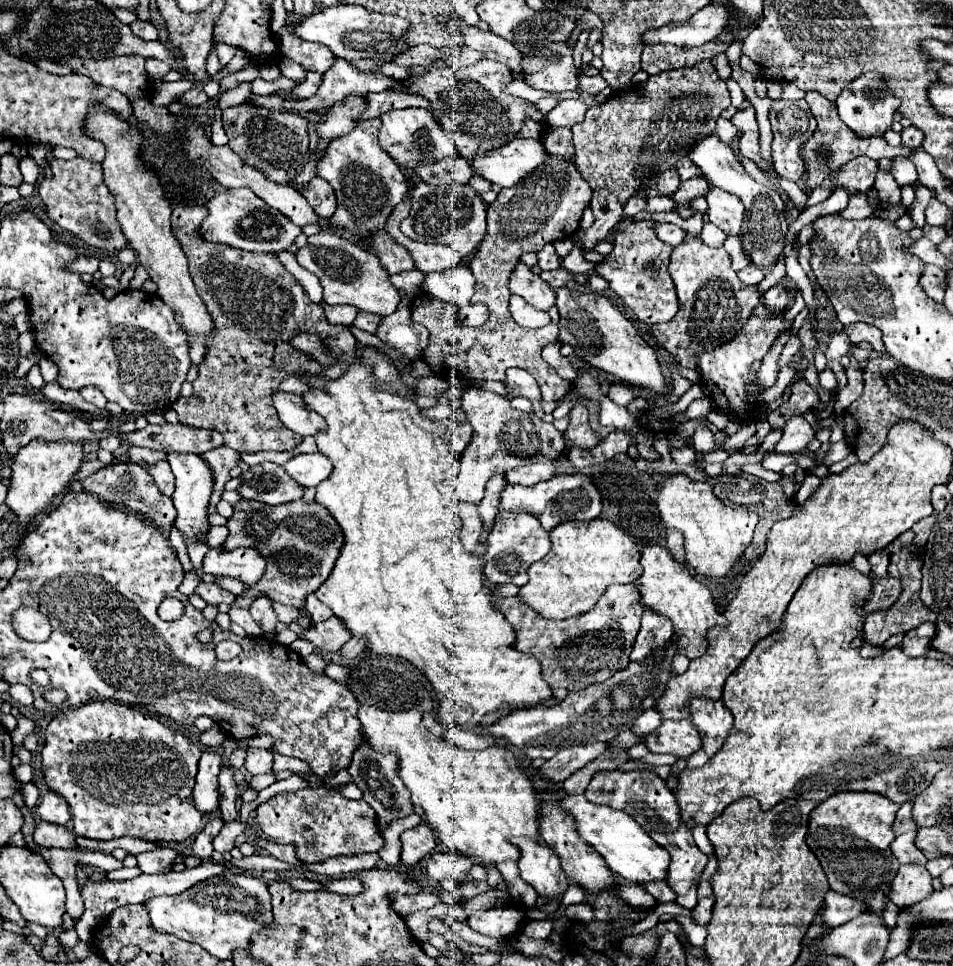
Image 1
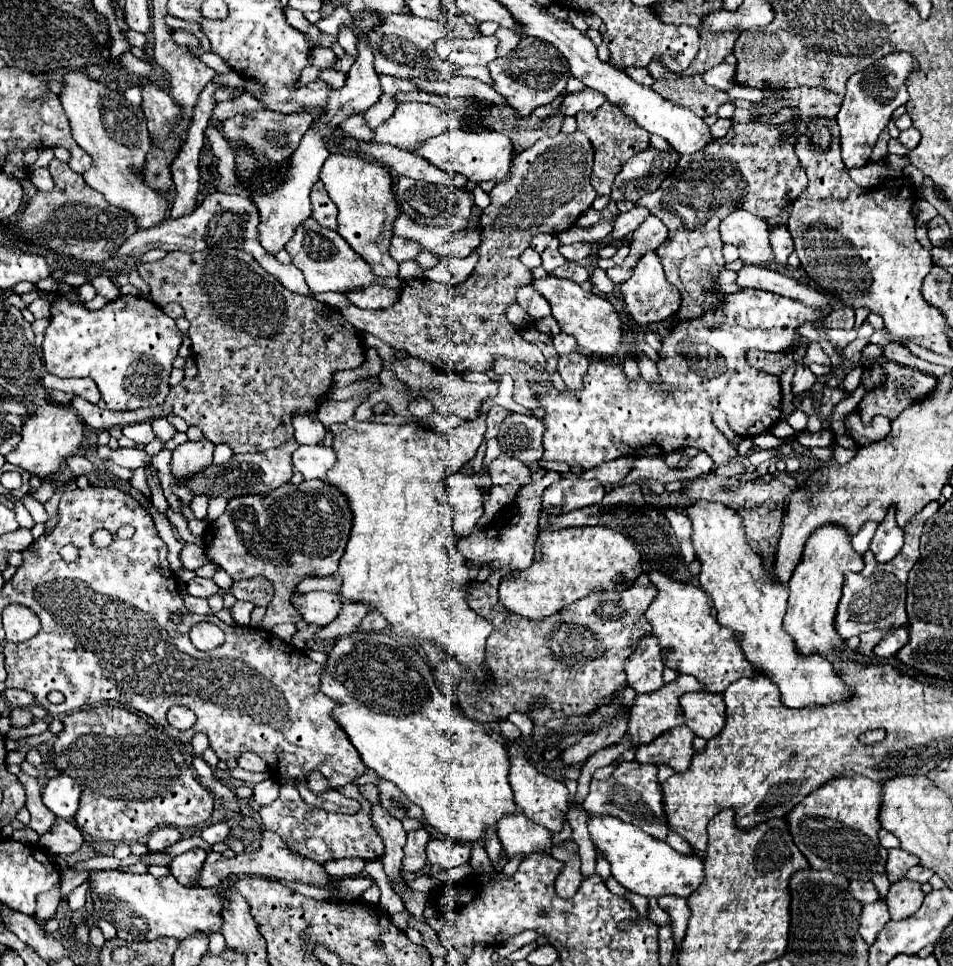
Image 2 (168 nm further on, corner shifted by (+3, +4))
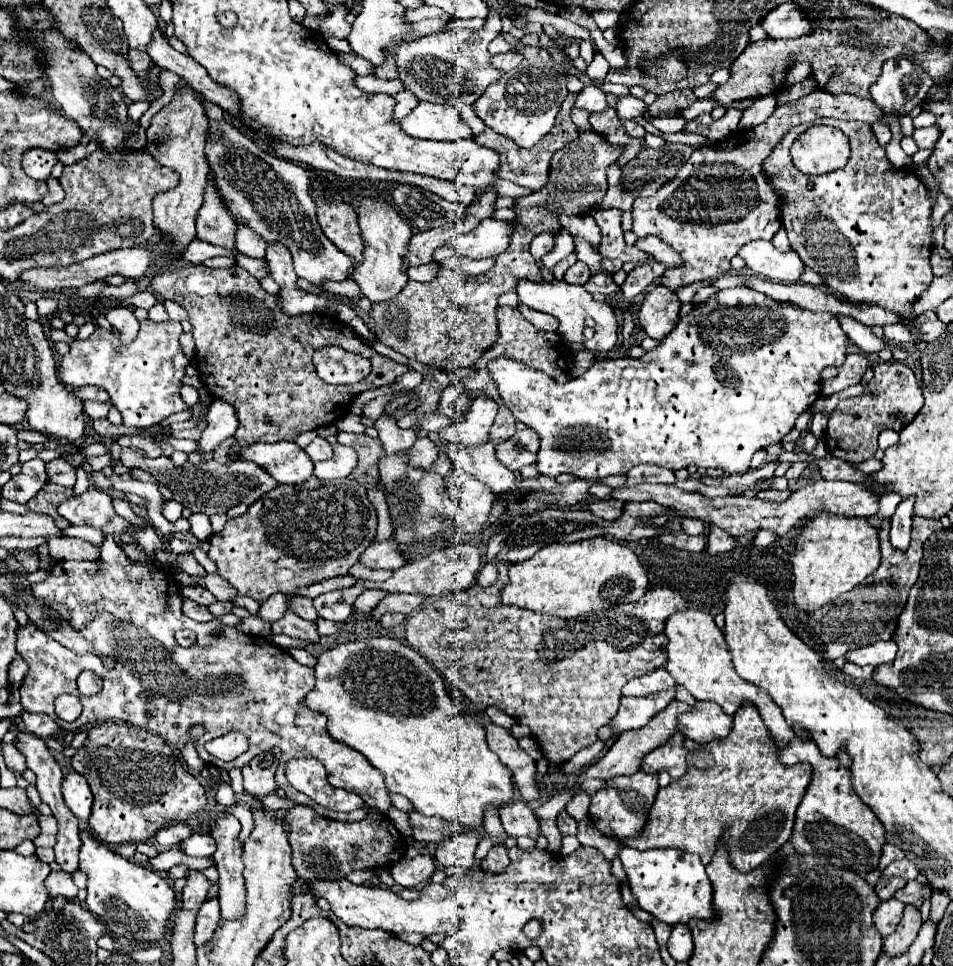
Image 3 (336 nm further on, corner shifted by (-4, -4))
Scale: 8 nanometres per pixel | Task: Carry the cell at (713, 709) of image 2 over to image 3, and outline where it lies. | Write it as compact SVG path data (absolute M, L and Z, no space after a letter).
M696 702L690 712L680 714L678 730L698 744L708 744L730 734L732 716L724 714L724 710L712 702Z

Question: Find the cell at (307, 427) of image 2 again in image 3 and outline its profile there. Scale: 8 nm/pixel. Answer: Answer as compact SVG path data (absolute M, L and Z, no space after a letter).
M314 438L306 448L304 452L310 456L312 462L320 462L320 460L328 460L332 458L332 446L324 440L324 438Z

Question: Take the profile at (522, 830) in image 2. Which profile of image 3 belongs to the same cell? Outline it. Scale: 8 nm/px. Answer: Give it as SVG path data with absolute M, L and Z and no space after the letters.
M514 800L510 804L506 804L500 810L500 818L502 818L502 826L506 830L508 836L528 836L532 840L538 840L540 836L540 820L536 818L534 810L520 800Z

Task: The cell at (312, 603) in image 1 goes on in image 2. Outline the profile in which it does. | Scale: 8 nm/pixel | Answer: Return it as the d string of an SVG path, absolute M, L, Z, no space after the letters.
M299 592L291 596L291 604L299 610L305 622L327 626L341 610L341 600L335 592Z

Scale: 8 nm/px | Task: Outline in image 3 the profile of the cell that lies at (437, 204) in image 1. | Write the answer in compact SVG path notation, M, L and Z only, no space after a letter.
M400 184L392 192L392 200L414 230L430 230L436 226L446 226L454 220L464 218L468 210L468 206L460 202L444 200L428 190L410 184Z

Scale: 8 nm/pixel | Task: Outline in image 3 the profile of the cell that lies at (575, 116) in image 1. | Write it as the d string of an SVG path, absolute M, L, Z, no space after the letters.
M586 86L578 96L576 96L576 108L582 108L586 112L604 112L608 108L606 104L606 94L596 88L596 86Z

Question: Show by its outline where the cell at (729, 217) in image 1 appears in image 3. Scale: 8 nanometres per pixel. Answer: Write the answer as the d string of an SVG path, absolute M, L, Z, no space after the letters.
M756 240L756 242L748 242L744 246L740 246L738 256L746 260L746 266L756 274L756 276L766 276L768 280L774 282L798 282L800 274L802 274L802 260L798 258L798 254L794 250L790 252L780 252L774 248L774 244L770 240Z

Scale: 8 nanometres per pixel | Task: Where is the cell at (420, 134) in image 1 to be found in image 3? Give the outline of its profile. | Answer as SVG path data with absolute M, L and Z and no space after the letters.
M420 102L402 122L402 132L422 140L462 140L470 138L472 130L458 110L448 104Z

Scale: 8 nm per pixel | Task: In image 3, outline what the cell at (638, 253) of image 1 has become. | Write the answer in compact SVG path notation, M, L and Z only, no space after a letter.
M656 284L650 292L644 294L638 310L638 322L650 338L662 340L678 324L680 306L682 302L678 300L676 292L662 284Z

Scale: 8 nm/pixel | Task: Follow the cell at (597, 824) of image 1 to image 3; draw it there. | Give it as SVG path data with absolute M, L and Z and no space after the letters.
M620 844L618 858L622 860L630 890L636 896L640 908L650 912L656 920L674 926L678 922L686 924L692 918L712 918L712 884L698 854L674 848L654 848L640 852Z

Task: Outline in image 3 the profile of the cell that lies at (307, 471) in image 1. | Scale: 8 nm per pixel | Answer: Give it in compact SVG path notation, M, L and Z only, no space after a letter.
M336 444L334 456L324 462L314 464L314 476L318 480L336 480L336 478L346 478L352 474L352 470L358 464L358 454L342 444Z

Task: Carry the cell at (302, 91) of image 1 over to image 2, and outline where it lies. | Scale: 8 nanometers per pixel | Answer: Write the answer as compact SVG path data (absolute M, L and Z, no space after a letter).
M329 68L329 70L321 72L319 80L329 82L333 88L341 88L341 86L345 84L345 80L347 80L347 74L345 74L345 72L341 72L341 70L331 70L331 68Z

